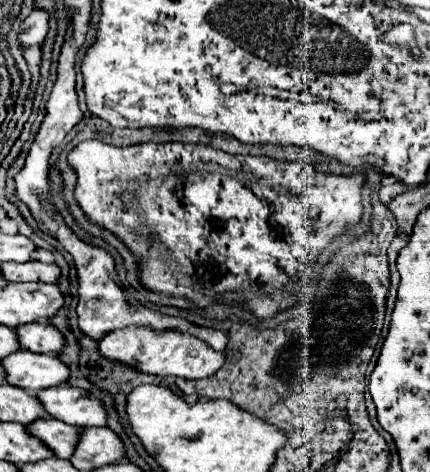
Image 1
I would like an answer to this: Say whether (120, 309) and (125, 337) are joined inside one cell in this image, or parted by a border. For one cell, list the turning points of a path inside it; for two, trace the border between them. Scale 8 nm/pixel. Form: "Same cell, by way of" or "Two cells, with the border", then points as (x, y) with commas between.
Two cells, with the border (99, 341), (112, 330), (133, 325), (148, 325), (156, 330), (181, 330), (205, 342)

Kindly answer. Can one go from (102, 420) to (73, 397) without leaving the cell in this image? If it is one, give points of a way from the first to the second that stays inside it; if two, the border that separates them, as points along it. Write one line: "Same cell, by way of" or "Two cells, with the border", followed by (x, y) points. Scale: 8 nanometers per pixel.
Same cell, by way of (74, 413)

